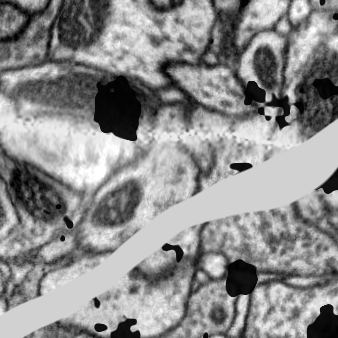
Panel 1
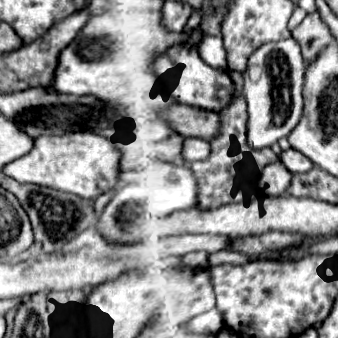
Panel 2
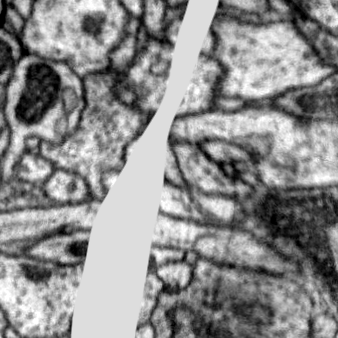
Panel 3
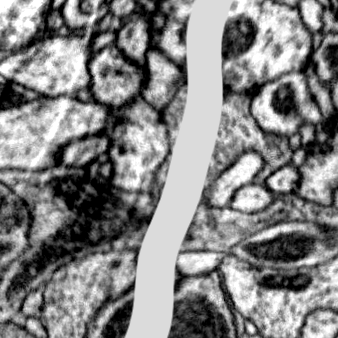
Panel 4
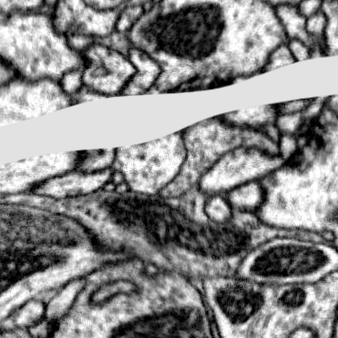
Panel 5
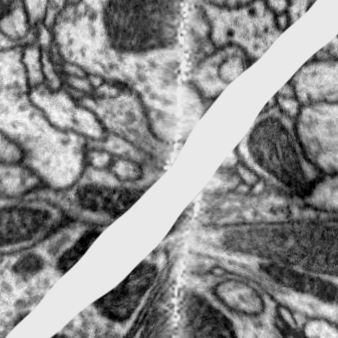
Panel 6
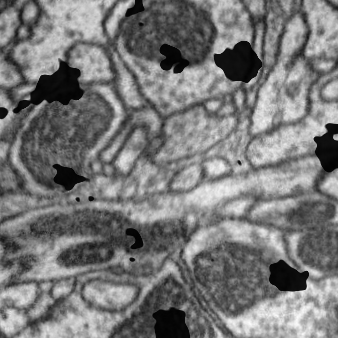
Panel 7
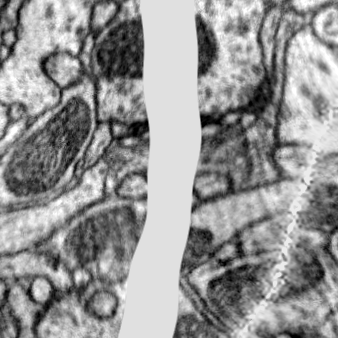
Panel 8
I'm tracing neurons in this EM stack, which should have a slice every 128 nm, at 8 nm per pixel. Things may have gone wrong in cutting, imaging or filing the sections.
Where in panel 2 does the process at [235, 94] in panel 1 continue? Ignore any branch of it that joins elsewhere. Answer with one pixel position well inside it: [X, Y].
[192, 82]

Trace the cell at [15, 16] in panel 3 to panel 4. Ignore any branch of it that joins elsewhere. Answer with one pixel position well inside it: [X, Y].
[331, 23]

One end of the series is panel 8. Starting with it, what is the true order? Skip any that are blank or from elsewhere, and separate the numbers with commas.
8, 7, 6, 5, 4, 3, 2, 1

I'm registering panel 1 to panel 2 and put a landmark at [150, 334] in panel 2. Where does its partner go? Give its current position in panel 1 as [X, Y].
[171, 330]

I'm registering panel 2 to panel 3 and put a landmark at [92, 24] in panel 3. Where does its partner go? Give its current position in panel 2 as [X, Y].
[229, 19]

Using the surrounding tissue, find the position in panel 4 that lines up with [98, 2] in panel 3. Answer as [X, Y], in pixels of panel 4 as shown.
[242, 6]

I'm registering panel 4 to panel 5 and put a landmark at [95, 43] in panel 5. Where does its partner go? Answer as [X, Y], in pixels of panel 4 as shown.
[84, 49]

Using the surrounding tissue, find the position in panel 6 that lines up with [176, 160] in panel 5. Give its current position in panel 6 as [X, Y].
[151, 125]

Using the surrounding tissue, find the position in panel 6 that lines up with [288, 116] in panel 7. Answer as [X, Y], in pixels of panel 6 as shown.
[38, 98]

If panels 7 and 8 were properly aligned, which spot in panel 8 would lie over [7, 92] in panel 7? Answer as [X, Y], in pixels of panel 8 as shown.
[15, 104]

